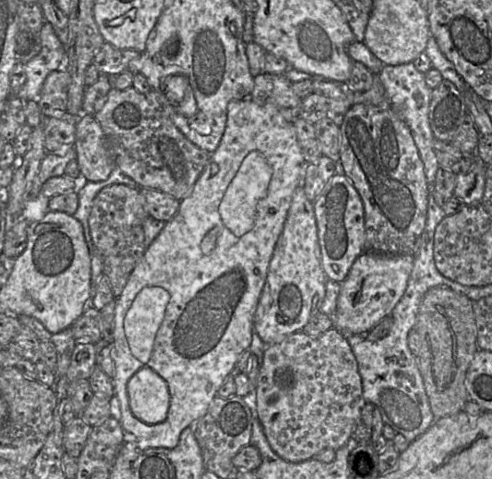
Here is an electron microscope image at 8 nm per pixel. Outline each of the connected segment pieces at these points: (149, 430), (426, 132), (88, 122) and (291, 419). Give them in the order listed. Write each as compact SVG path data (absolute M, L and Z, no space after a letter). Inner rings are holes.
M245 98L243 100L233 100L228 103L226 128L218 147L213 153L210 154L208 163L205 165L203 171L196 180L193 189L191 190L189 195L186 196L184 199L179 200L180 204L177 213L169 221L166 222L164 228L161 230L158 236L146 248L142 258L137 263L136 267L133 269L132 273L130 274L121 295L116 299L115 319L114 319L114 342L113 342L114 346L112 349L112 360L115 365L115 374L112 379L112 383L114 387L114 394L119 399L119 409L121 414L120 424L126 435L130 436L130 438L135 439L135 441L137 442L138 449L140 450L145 450L147 448L173 449L174 447L176 447L176 445L179 442L181 432L189 426L192 427L192 425L199 418L205 415L212 400L217 395L217 391L221 387L224 380L229 376L231 371L236 366L236 363L240 358L240 356L242 355L242 353L249 350L252 341L254 314L266 280L269 263L272 258L272 254L274 252L276 242L283 230L283 226L287 217L288 210L290 208L294 191L299 185L302 185L302 181L304 178L304 169L306 165L307 163L302 155L301 148L299 146L296 137L296 130L293 125L293 122L289 122L288 120L286 120L274 105L258 104L254 102L251 98ZM252 151L259 151L264 156L264 158L271 167L271 177L269 182L266 182L266 185L261 185L263 198L261 198L259 202L256 204L255 224L253 228L244 235L242 235L241 237L237 237L223 224L218 208L222 200L222 197L226 191L226 188L228 187L229 183L234 178L234 176L236 175L243 159ZM147 286L160 286L166 289L170 294L170 299L166 306L164 318L155 336L151 357L148 360L148 362L144 364L138 359L136 359L130 351L129 344L125 335L124 319L136 295L140 292L142 288ZM143 367L149 367L152 370L154 370L158 375L160 375L166 381L168 386L169 395L170 395L169 409L166 419L160 423L147 424L140 421L133 415L129 406L127 383L130 377Z
M413 63L397 66L385 65L379 74L386 97L392 110L407 124L424 164L424 172L429 185L434 185L436 173L440 168L433 149L435 139L429 122L429 106L432 89L428 87L425 74L416 69Z
M93 115L79 117L74 148L81 175L86 181L104 181L116 167L106 136Z
M332 327L325 332L314 336L309 336L303 331L298 331L288 335L279 343L265 346L255 387L255 407L257 419L259 419L263 427L265 437L270 447L282 459L297 463L314 457L326 448L331 448L333 450L340 449L352 437L355 426L359 422L362 422L361 410L365 403L366 401L363 397L362 379L358 371L357 360L352 352L348 340L345 337L345 334L340 332L337 328Z

